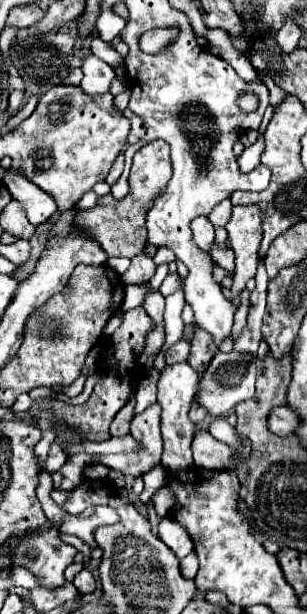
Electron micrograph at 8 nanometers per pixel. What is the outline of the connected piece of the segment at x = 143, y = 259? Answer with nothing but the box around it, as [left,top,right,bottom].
[121,253,157,285]

